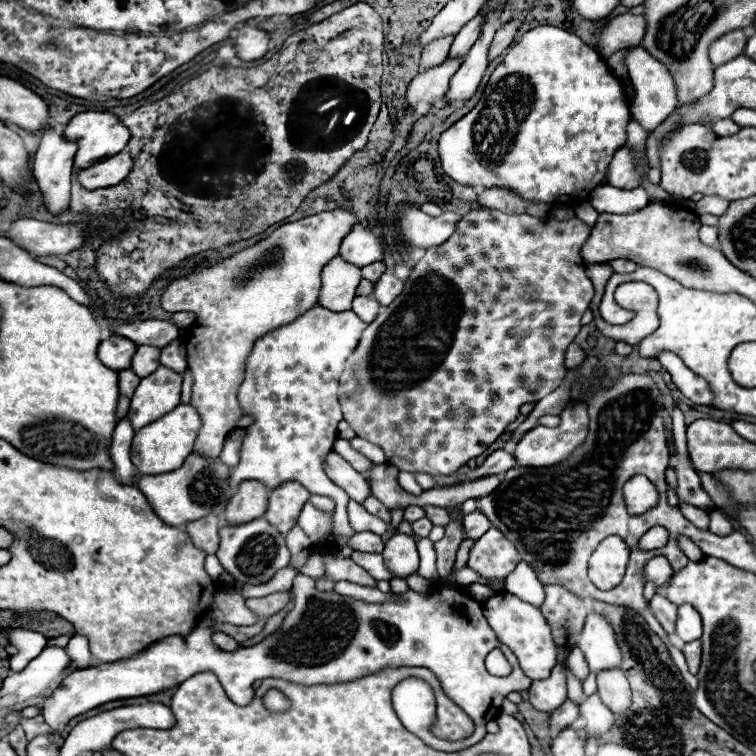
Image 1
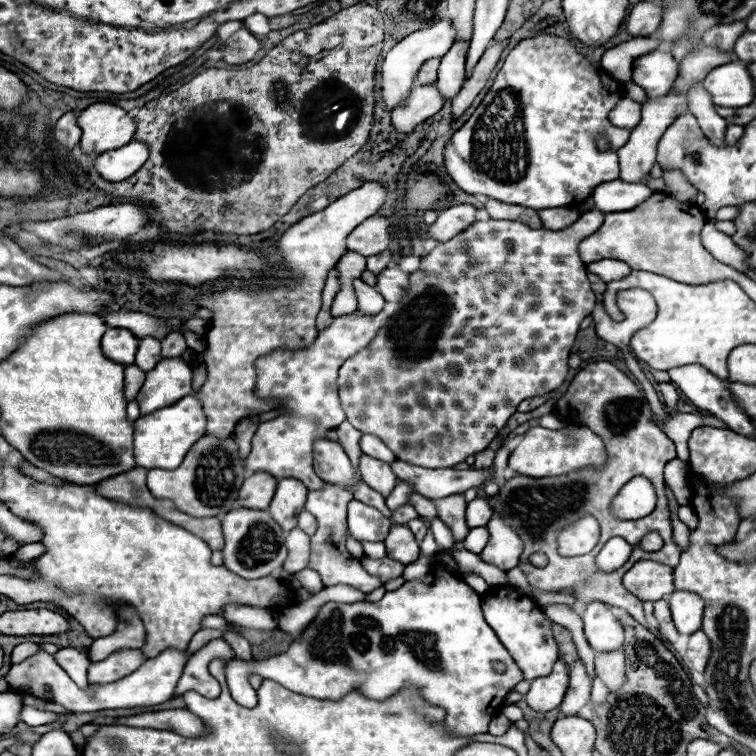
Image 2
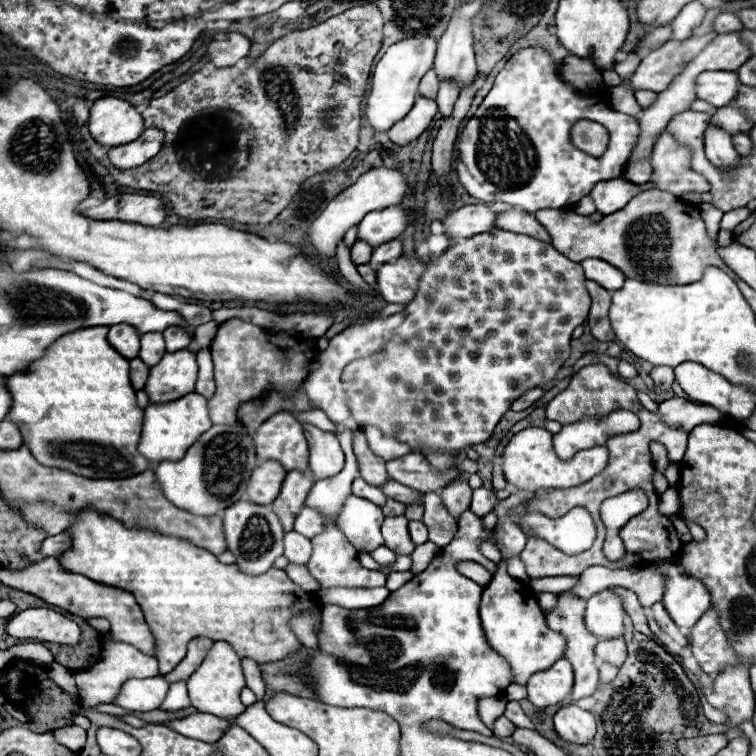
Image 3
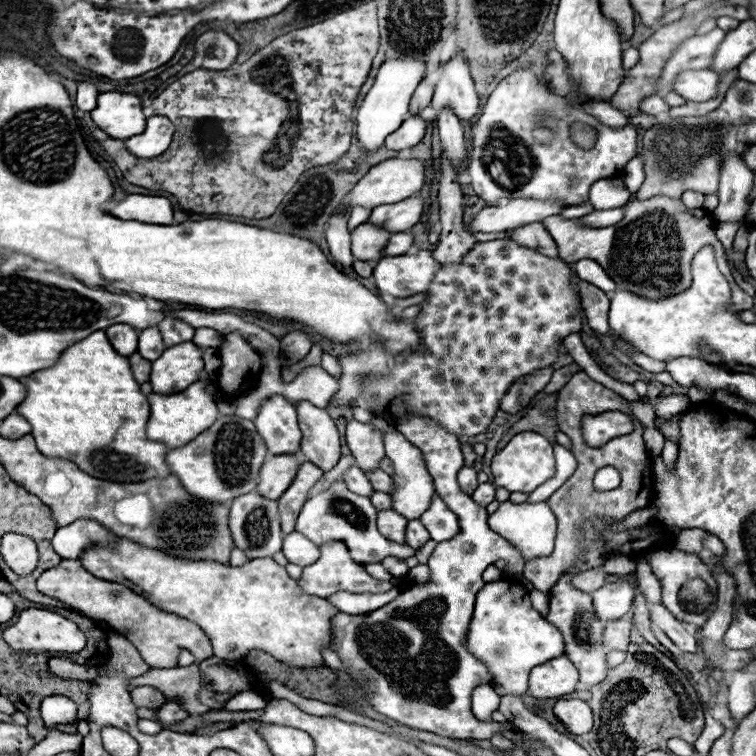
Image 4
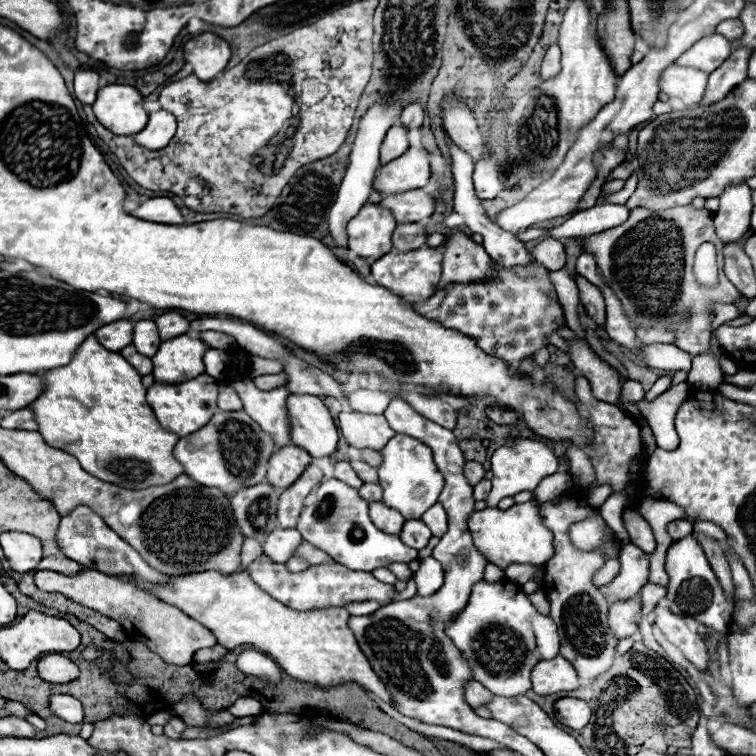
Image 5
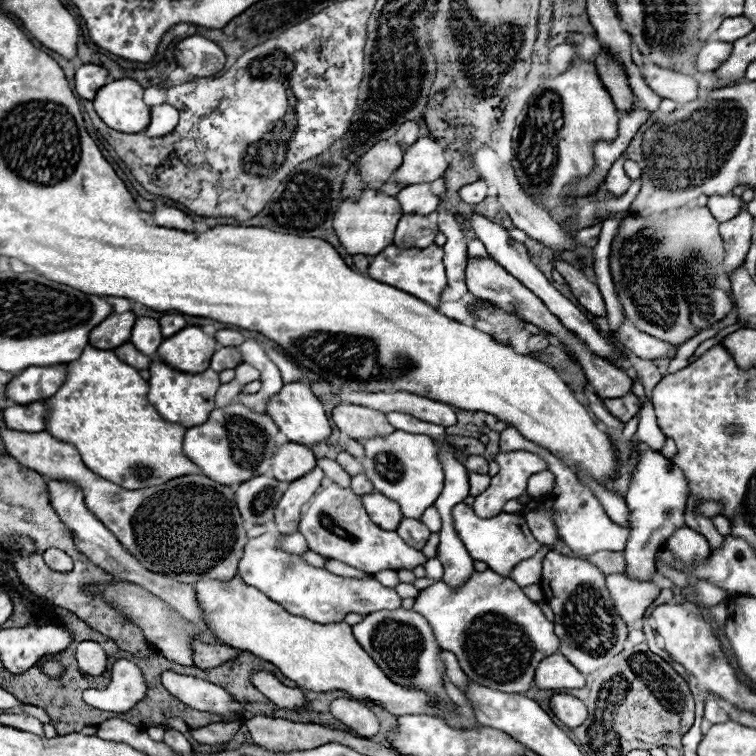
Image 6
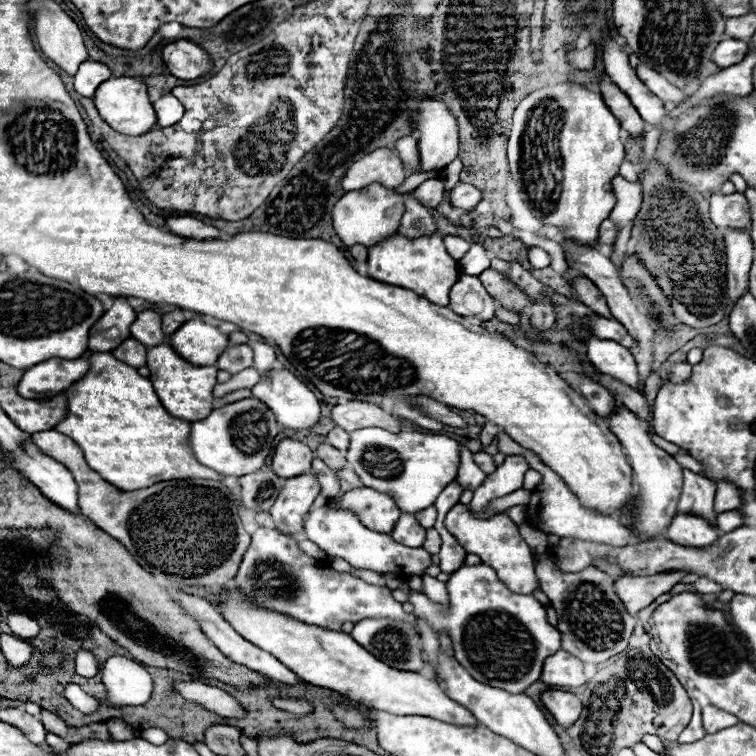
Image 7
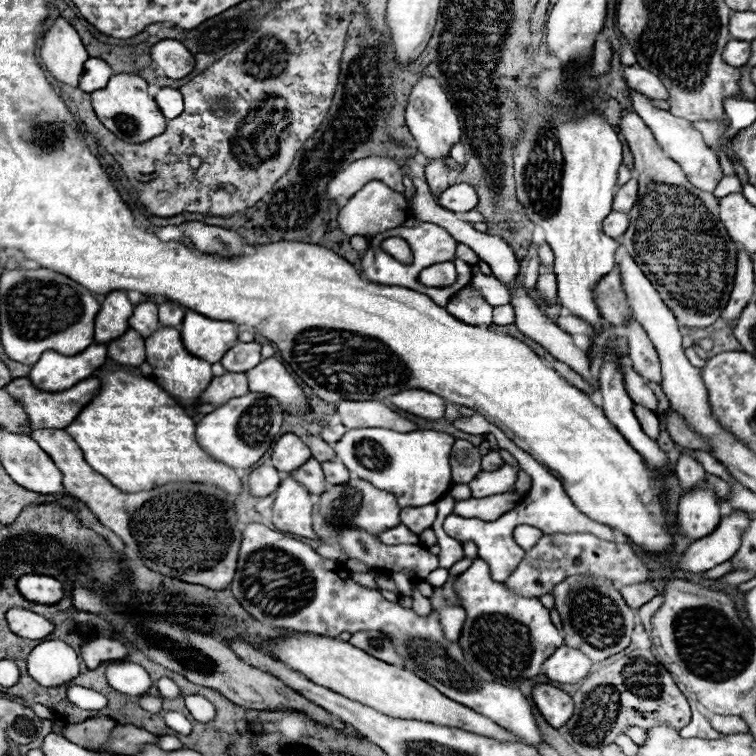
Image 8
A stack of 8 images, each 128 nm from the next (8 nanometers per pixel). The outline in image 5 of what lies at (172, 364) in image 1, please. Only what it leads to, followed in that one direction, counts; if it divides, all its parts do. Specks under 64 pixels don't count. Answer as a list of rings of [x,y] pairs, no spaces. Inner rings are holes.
[[[174,312],[162,314],[160,318],[156,318],[156,324],[158,324],[158,330],[160,330],[160,338],[162,340],[176,338],[176,336],[186,334],[190,330],[190,322],[184,316],[174,314]]]

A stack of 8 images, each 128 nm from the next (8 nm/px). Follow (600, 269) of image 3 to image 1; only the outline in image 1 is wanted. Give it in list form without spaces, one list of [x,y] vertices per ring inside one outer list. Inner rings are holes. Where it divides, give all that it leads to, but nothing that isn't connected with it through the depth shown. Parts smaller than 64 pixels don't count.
[[[612,260],[612,262],[608,262],[608,266],[610,266],[612,272],[616,272],[616,274],[628,274],[628,272],[634,272],[636,268],[640,268],[640,266],[636,266],[634,262],[630,262],[630,260]]]

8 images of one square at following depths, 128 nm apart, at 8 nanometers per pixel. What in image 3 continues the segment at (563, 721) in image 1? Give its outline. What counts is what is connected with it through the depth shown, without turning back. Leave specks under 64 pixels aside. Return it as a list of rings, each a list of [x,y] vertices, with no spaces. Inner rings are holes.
[[[560,592],[558,594],[558,604],[556,608],[546,614],[546,620],[548,620],[548,626],[556,632],[560,632],[564,638],[566,638],[566,650],[564,650],[564,658],[568,658],[574,666],[574,688],[572,688],[572,698],[574,700],[580,700],[584,696],[590,696],[598,684],[600,684],[600,678],[598,678],[598,662],[596,662],[596,654],[594,654],[594,646],[598,642],[598,638],[586,628],[584,624],[584,610],[586,610],[586,600],[584,598],[578,598],[574,594],[566,594],[566,592]]]

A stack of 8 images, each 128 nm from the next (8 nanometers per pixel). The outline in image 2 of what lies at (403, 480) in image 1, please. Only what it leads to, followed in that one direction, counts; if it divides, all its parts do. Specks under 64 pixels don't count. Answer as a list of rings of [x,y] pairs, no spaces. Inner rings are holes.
[[[398,482],[396,484],[396,488],[390,492],[390,496],[386,498],[386,504],[388,504],[388,508],[390,510],[396,510],[396,506],[402,506],[402,504],[406,504],[406,500],[408,500],[408,494],[410,492],[414,492],[414,488],[410,486],[410,484],[406,484],[406,482]]]

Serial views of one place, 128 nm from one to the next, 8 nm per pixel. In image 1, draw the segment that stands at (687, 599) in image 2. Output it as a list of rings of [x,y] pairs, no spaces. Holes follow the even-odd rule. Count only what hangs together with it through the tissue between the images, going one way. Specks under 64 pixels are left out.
[[[682,604],[682,606],[678,606],[676,634],[678,634],[684,642],[692,642],[692,640],[698,640],[698,638],[702,636],[700,614],[698,614],[696,610],[692,610],[690,604]]]

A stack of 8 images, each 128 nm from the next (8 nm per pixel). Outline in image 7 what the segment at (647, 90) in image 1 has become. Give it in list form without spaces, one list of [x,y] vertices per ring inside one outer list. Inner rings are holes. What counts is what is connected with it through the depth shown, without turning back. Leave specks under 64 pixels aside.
[[[724,38],[714,54],[712,54],[712,62],[720,68],[728,68],[728,66],[734,66],[734,64],[740,64],[744,60],[748,52],[748,44],[742,42],[742,40],[734,40],[734,38]]]

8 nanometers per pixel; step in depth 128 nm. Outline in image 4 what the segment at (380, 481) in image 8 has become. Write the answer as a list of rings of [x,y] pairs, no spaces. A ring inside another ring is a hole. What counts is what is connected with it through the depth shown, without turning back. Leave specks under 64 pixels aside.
[[[400,432],[386,434],[384,446],[386,446],[386,456],[390,458],[390,462],[394,466],[394,474],[392,474],[394,490],[390,492],[392,510],[396,510],[398,514],[402,514],[408,520],[416,520],[416,518],[420,518],[420,514],[424,514],[424,510],[428,510],[428,506],[432,502],[432,496],[436,494],[434,480],[428,474],[424,456],[422,456],[420,448],[416,448],[412,442],[408,442]]]

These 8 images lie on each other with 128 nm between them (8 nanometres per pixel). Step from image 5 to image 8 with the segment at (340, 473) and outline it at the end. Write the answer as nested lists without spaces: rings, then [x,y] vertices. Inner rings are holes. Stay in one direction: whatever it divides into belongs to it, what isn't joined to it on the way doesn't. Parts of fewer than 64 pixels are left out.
[[[310,458],[310,460],[308,460],[304,466],[300,466],[298,470],[290,472],[290,478],[294,478],[296,482],[300,482],[302,486],[306,486],[310,494],[320,494],[320,492],[324,492],[324,488],[326,488],[320,462],[314,460],[314,458]]]

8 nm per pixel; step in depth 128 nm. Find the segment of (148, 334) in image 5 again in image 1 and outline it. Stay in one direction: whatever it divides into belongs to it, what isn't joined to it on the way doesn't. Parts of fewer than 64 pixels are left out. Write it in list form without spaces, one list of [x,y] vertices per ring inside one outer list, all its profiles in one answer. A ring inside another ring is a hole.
[[[138,346],[138,352],[132,358],[132,370],[140,378],[152,374],[160,366],[158,356],[160,356],[160,348],[154,348],[154,346]]]

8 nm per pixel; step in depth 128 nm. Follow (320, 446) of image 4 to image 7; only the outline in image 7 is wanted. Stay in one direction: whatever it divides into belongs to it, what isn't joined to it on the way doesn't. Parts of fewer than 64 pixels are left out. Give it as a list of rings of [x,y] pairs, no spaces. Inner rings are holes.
[[[272,368],[268,374],[264,374],[260,382],[252,388],[252,396],[260,398],[276,414],[276,420],[284,428],[306,430],[320,420],[320,404],[316,396],[294,374],[290,374],[284,368]]]

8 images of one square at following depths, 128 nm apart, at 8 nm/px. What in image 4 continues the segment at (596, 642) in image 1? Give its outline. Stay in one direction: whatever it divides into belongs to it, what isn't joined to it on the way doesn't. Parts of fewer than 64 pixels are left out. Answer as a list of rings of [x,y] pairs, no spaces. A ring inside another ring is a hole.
[[[636,572],[622,576],[618,582],[604,584],[592,594],[596,616],[602,622],[622,618],[630,610],[634,596],[636,596]]]

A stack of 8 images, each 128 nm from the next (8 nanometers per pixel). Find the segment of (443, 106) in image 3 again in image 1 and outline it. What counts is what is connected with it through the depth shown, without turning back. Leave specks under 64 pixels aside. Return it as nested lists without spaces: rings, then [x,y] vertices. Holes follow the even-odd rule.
[[[478,14],[476,18],[472,18],[472,20],[456,34],[448,58],[460,58],[460,60],[464,60],[464,58],[468,56],[468,50],[472,48],[472,44],[474,44],[476,38],[478,38],[482,24],[484,24],[484,16],[482,16],[482,14]]]

